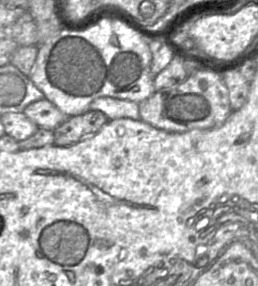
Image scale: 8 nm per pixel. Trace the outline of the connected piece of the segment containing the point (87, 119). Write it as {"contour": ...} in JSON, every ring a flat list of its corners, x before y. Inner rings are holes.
{"contour":[[89,110,83,114,67,117,54,130,54,144,68,146,98,132,109,121,101,111]]}

